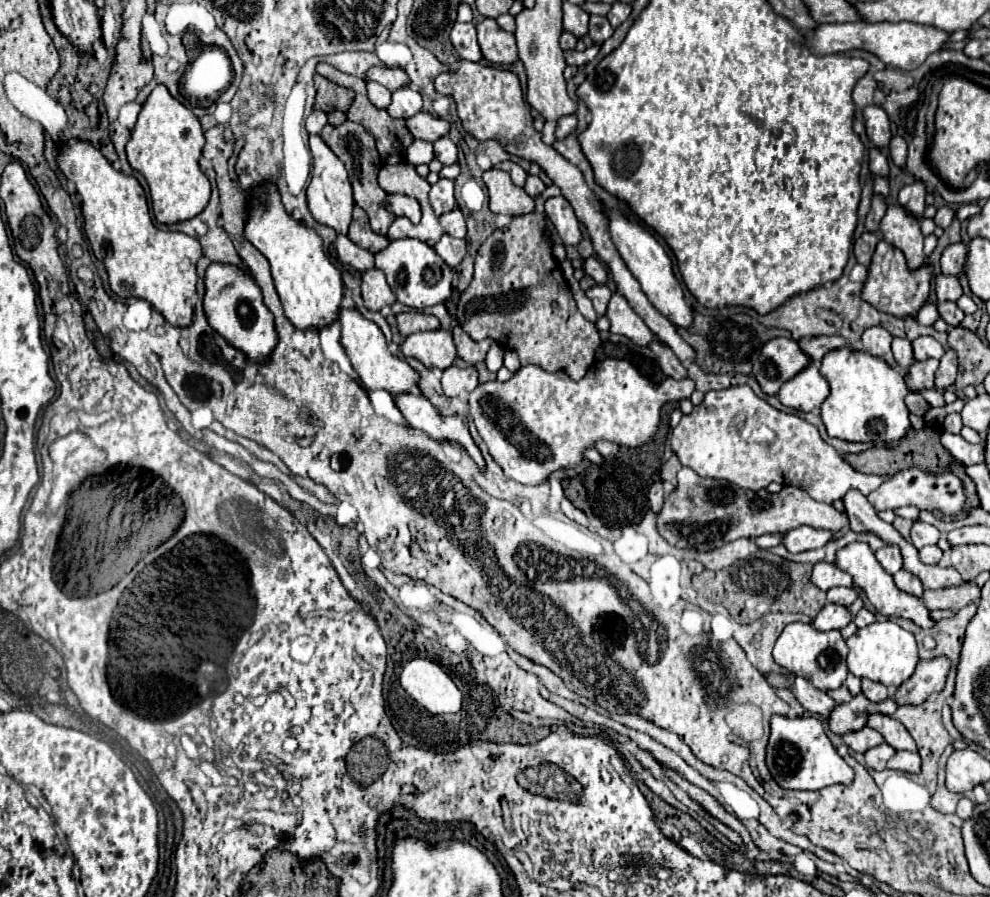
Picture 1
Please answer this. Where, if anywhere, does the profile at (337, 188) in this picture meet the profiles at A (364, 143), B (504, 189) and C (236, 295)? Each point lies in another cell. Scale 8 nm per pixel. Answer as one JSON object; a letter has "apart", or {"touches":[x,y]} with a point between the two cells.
{"A":{"touches":[344,166]},"B":"apart","C":"apart"}

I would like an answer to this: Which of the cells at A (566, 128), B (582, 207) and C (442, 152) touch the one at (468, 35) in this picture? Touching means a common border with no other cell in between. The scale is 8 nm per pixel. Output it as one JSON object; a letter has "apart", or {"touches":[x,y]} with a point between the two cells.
{"A":"apart","B":{"touches":[470,60]},"C":"apart"}

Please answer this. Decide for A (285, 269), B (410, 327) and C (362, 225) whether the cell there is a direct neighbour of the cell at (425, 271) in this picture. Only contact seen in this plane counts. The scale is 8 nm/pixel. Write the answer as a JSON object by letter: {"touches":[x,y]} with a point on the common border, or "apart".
{"A":"apart","B":{"touches":[414,310]},"C":{"touches":[382,249]}}

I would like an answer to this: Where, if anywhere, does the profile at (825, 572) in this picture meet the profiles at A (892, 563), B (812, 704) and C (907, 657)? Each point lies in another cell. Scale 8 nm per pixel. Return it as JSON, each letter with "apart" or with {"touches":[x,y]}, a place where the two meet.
{"A":"apart","B":"apart","C":"apart"}

